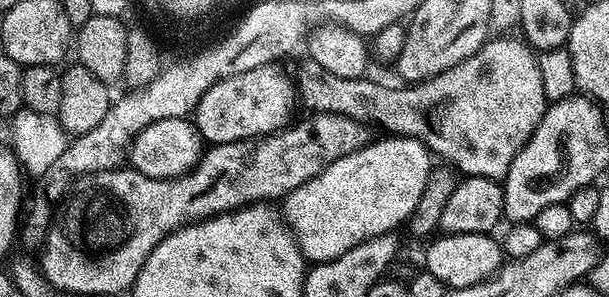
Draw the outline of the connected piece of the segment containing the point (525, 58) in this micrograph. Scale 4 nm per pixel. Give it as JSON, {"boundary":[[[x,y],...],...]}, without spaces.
{"boundary":[[[508,37],[487,38],[484,46],[472,53],[472,57],[422,83],[385,87],[382,83],[373,83],[370,77],[344,79],[336,77],[336,73],[328,73],[324,65],[316,65],[316,61],[309,57],[303,58],[292,79],[296,84],[297,98],[302,98],[303,105],[310,110],[307,112],[342,115],[347,121],[355,119],[358,123],[371,119],[391,136],[419,139],[437,158],[439,155],[444,162],[451,163],[446,165],[455,172],[463,171],[463,176],[479,175],[485,179],[501,180],[508,173],[516,153],[520,153],[520,149],[532,137],[548,106],[535,52],[519,38],[504,38]]]}

